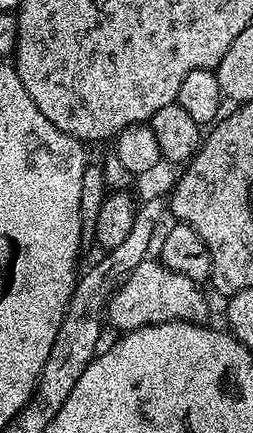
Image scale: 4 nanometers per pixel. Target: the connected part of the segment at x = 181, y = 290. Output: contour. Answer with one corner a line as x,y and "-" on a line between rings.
146,258
139,265
135,265
135,269
121,282
121,286
111,297
107,308
108,326
110,323
117,330
117,333
124,333
171,321
204,324
208,320
205,318
209,315
209,303
205,300
205,295
201,290
199,284
191,281
191,277
183,277
183,273
175,273
156,258

